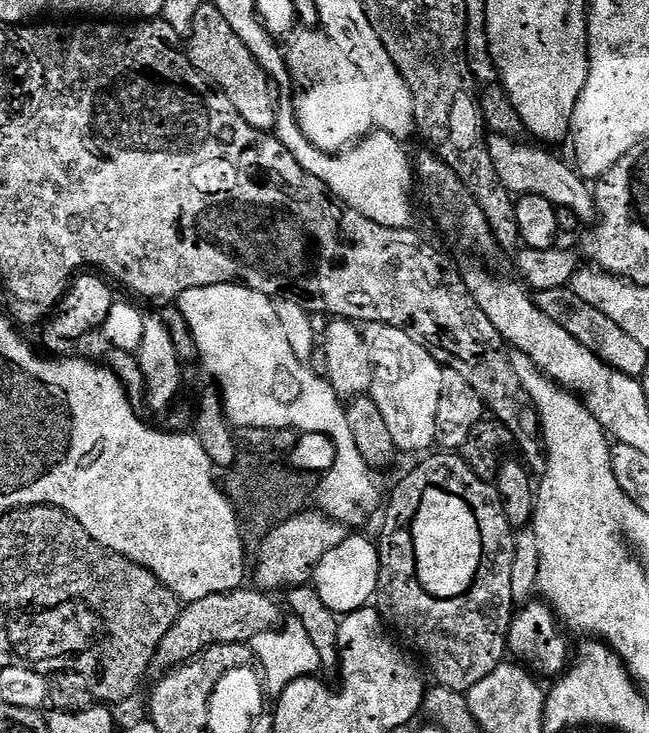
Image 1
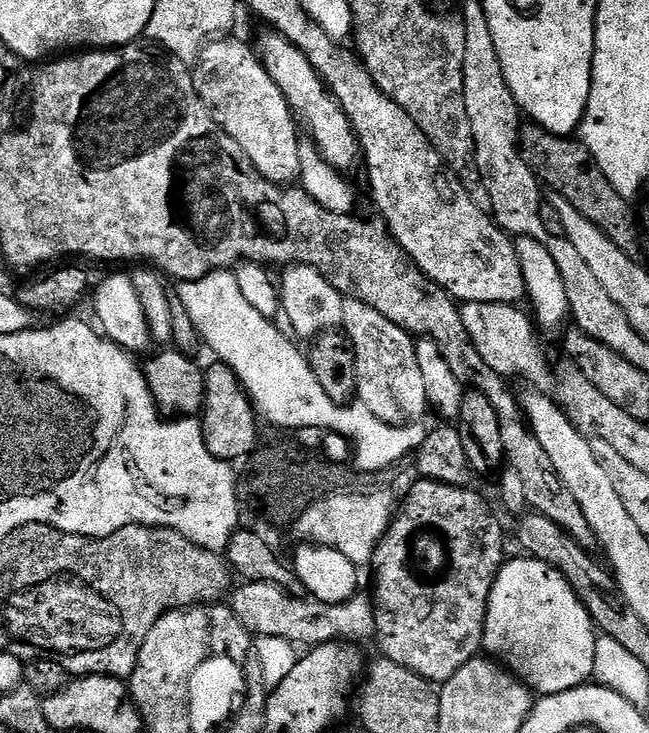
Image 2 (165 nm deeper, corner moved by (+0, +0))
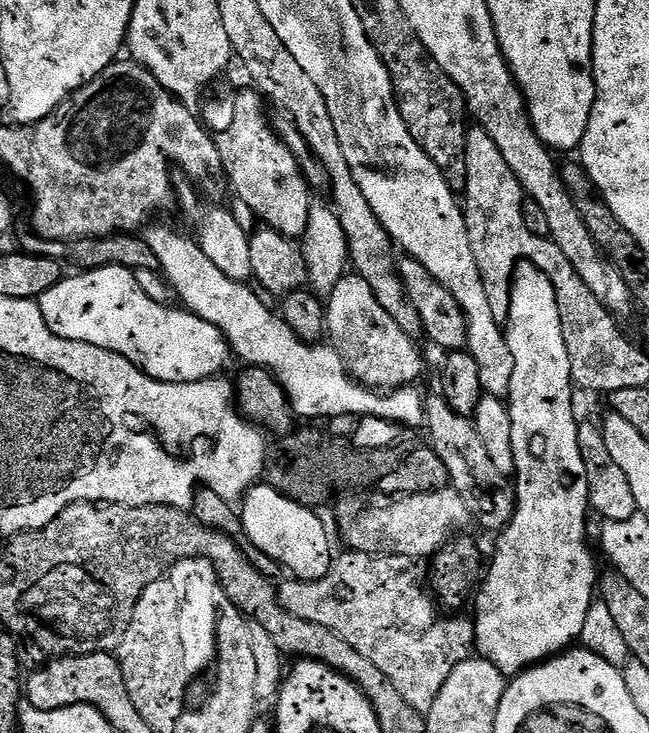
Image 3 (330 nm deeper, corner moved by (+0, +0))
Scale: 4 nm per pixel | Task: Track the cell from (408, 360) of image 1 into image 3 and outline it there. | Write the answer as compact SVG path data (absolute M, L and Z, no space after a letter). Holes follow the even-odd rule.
M345 274L341 278L334 286L333 292L326 297L326 315L328 317L327 339L342 358L344 365L348 367L354 380L373 390L395 390L417 383L416 379L424 372L424 360L416 349L417 341L406 335L402 326L398 326L398 322L394 322L394 318L390 318L386 310L382 310L378 298L374 298L374 290L370 290L370 286L361 276Z

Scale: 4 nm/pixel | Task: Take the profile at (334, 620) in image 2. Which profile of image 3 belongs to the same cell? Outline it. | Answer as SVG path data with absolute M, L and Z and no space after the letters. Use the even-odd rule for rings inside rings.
M344 550L321 580L281 579L278 591L286 610L346 638L358 654L370 658L394 682L394 690L414 710L426 714L454 668L473 655L476 625L469 617L460 616L464 614L440 616L441 609L420 566L409 556L371 556Z

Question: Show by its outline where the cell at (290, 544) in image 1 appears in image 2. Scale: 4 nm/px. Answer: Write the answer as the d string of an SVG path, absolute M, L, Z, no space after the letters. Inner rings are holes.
M341 490L331 496L323 496L296 517L294 529L301 536L301 541L319 544L322 548L333 548L357 566L371 565L374 554L388 533L392 517L398 511L398 500L388 492L352 492Z

